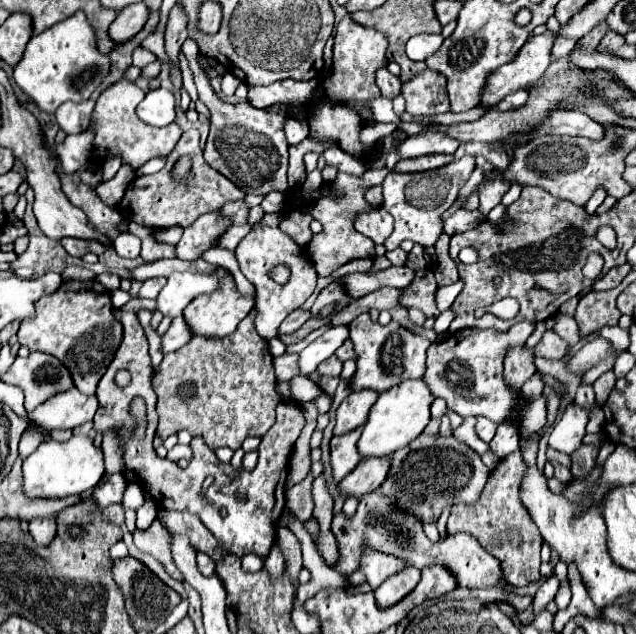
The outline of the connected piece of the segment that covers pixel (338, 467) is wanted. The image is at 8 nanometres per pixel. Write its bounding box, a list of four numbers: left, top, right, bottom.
[331,427,361,481]

